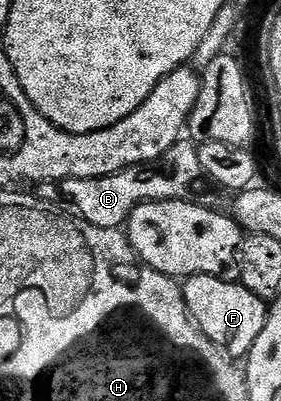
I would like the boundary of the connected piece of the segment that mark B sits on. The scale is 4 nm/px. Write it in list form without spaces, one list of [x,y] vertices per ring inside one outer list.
[[[180,141],[174,143],[164,155],[157,157],[148,163],[133,165],[116,175],[109,177],[85,177],[84,179],[65,179],[56,186],[54,183],[38,184],[37,191],[44,204],[51,205],[55,198],[60,195],[71,208],[77,212],[78,218],[89,221],[101,229],[119,229],[126,224],[127,218],[137,209],[137,205],[142,203],[152,203],[153,201],[173,201],[174,199],[187,199],[190,196],[191,186],[201,179],[201,161],[199,160],[199,148],[194,142]]]

